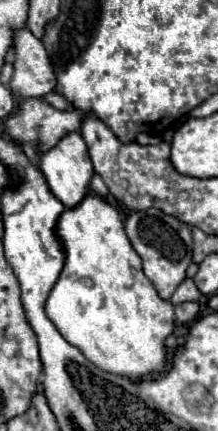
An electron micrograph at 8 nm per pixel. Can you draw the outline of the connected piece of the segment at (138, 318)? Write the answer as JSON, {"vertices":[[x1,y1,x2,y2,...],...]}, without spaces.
{"vertices":[[90,193,78,209,66,209,58,221,58,237,66,249,64,271,60,273,58,283,52,287,46,301,46,315,62,333,62,337,78,347,86,359,98,365,102,371,128,377,132,381,142,379,144,375,160,373,166,367,166,337,174,331,174,307,170,301,162,299,150,279,142,271,142,263,134,247,130,245,124,223,118,211,94,197]]}

